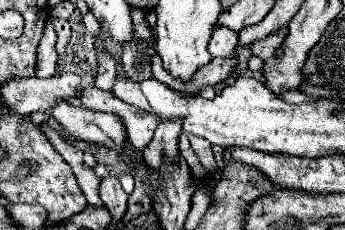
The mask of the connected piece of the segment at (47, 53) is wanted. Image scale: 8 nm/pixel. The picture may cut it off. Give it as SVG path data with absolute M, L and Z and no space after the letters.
M48 21L44 27L44 35L38 45L38 61L36 61L36 77L52 77L56 73L56 31Z

